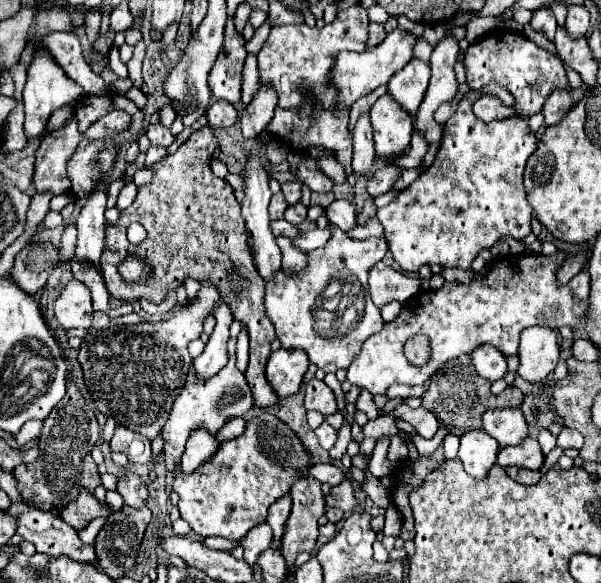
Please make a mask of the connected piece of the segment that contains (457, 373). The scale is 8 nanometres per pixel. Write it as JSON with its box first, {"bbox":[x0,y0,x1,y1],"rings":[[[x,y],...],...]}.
{"bbox":[421,355,523,437],"rings":[[[461,355],[453,361],[447,361],[437,373],[433,373],[433,377],[429,379],[427,391],[421,395],[421,407],[431,411],[437,417],[437,421],[443,427],[447,427],[449,435],[461,437],[467,431],[481,429],[481,417],[485,411],[495,409],[495,407],[519,407],[523,403],[523,393],[515,387],[507,387],[499,395],[493,395],[489,387],[491,383],[479,377],[477,371],[473,369],[471,357]]]}

